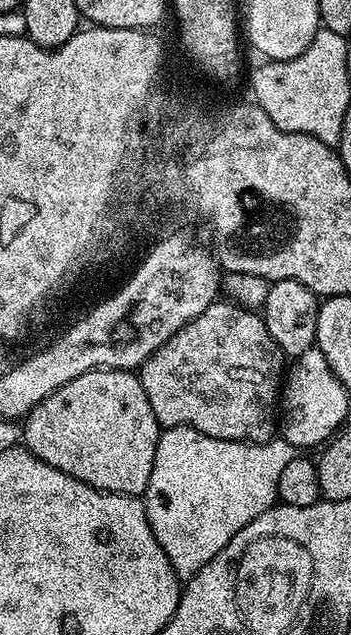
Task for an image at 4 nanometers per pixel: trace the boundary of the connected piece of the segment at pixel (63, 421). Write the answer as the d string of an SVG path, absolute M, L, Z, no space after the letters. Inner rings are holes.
M91 370L70 384L62 384L46 400L42 400L26 416L23 445L38 460L66 472L96 490L111 494L143 495L150 484L150 472L154 468L154 452L162 433L160 422L146 400L139 377L130 370Z

